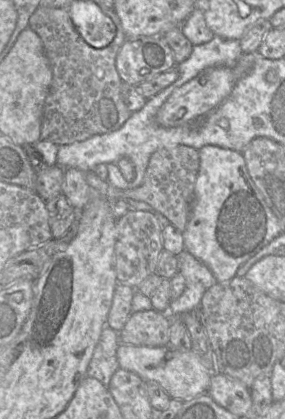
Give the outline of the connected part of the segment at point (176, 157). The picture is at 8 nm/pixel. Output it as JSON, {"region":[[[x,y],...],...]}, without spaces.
{"region":[[[179,145],[171,149],[154,152],[149,160],[142,184],[134,189],[121,190],[108,181],[101,180],[93,171],[84,172],[88,185],[109,200],[123,199],[128,205],[129,200],[145,202],[154,211],[164,215],[170,224],[183,232],[189,220],[194,202],[194,188],[199,172],[199,153],[193,147]]]}

